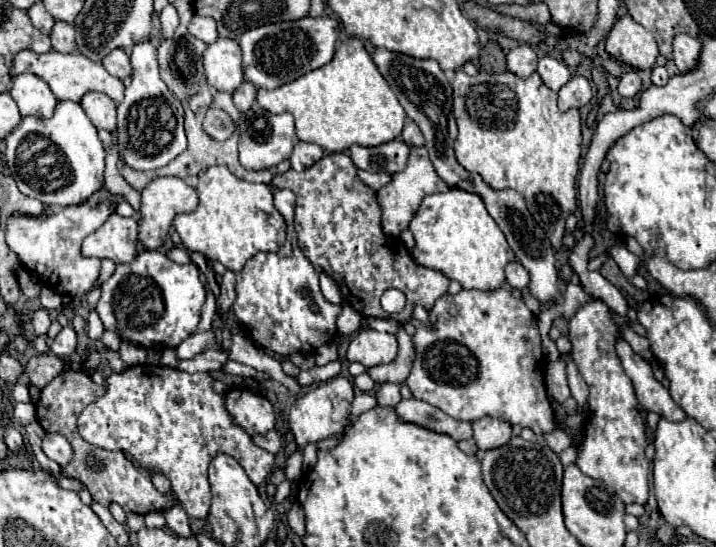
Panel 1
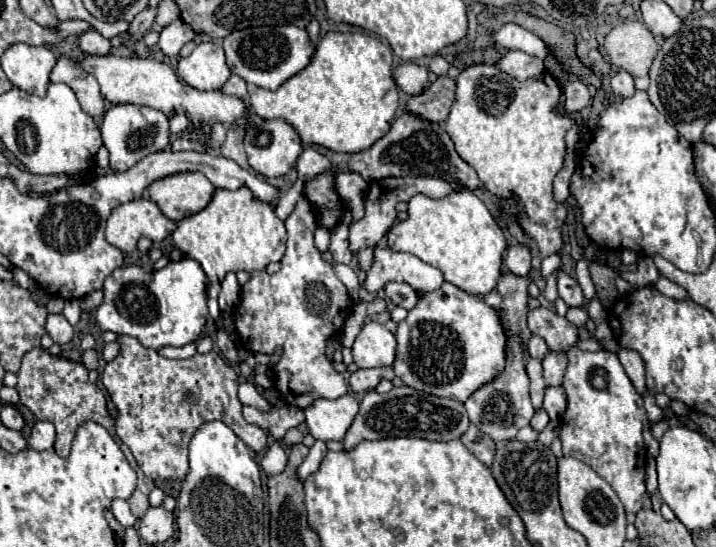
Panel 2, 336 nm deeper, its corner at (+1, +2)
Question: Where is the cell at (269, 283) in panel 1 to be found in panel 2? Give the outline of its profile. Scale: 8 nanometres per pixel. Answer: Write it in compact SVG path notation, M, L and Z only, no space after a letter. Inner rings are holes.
M304 198L298 200L294 212L288 216L286 230L288 230L288 242L286 242L286 254L280 262L282 268L276 274L268 274L264 270L250 272L250 280L242 286L240 308L236 308L236 330L240 334L244 348L250 352L272 354L276 348L284 350L280 360L278 360L278 366L274 366L276 388L282 392L282 396L288 400L288 404L298 406L298 408L306 408L316 398L336 400L336 398L348 394L348 384L346 384L344 376L332 368L324 350L326 350L328 338L342 332L344 320L348 318L352 304L350 304L346 286L334 274L332 264L326 262L314 246L316 220L314 220L314 214Z

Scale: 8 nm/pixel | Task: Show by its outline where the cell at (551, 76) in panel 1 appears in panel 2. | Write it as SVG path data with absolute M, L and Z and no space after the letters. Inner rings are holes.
M518 24L502 26L496 34L492 34L492 38L496 44L504 46L506 50L520 50L520 52L526 52L536 58L546 58L550 52L548 46L538 36L520 28Z

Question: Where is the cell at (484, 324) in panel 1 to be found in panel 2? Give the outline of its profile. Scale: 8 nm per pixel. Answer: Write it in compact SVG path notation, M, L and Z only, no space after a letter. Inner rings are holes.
M444 282L436 292L420 296L418 304L398 324L394 372L406 386L434 396L468 400L480 386L494 382L504 370L506 332L498 312L480 296Z

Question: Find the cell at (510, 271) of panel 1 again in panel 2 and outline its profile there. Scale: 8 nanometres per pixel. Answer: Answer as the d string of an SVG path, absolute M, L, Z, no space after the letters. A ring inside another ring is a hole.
M510 246L508 250L506 250L506 258L504 258L504 262L506 262L506 266L508 266L508 270L512 272L512 274L516 274L516 276L528 276L528 272L530 272L530 250L526 248L526 246Z

